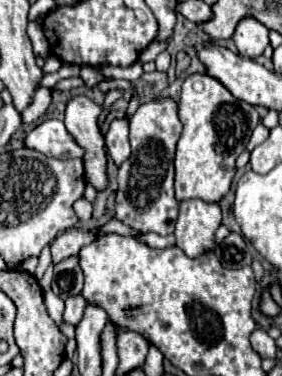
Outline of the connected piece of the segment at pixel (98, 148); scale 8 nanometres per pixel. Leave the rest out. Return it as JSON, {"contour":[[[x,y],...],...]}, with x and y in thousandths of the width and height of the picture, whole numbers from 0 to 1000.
{"contour":[[[259,258],[230,295],[230,338],[301,396],[294,439],[301,439],[301,476],[344,508],[372,508],[387,492],[379,471],[379,412],[372,412],[372,364],[351,343],[351,301],[358,285],[337,279],[309,258]]]}

